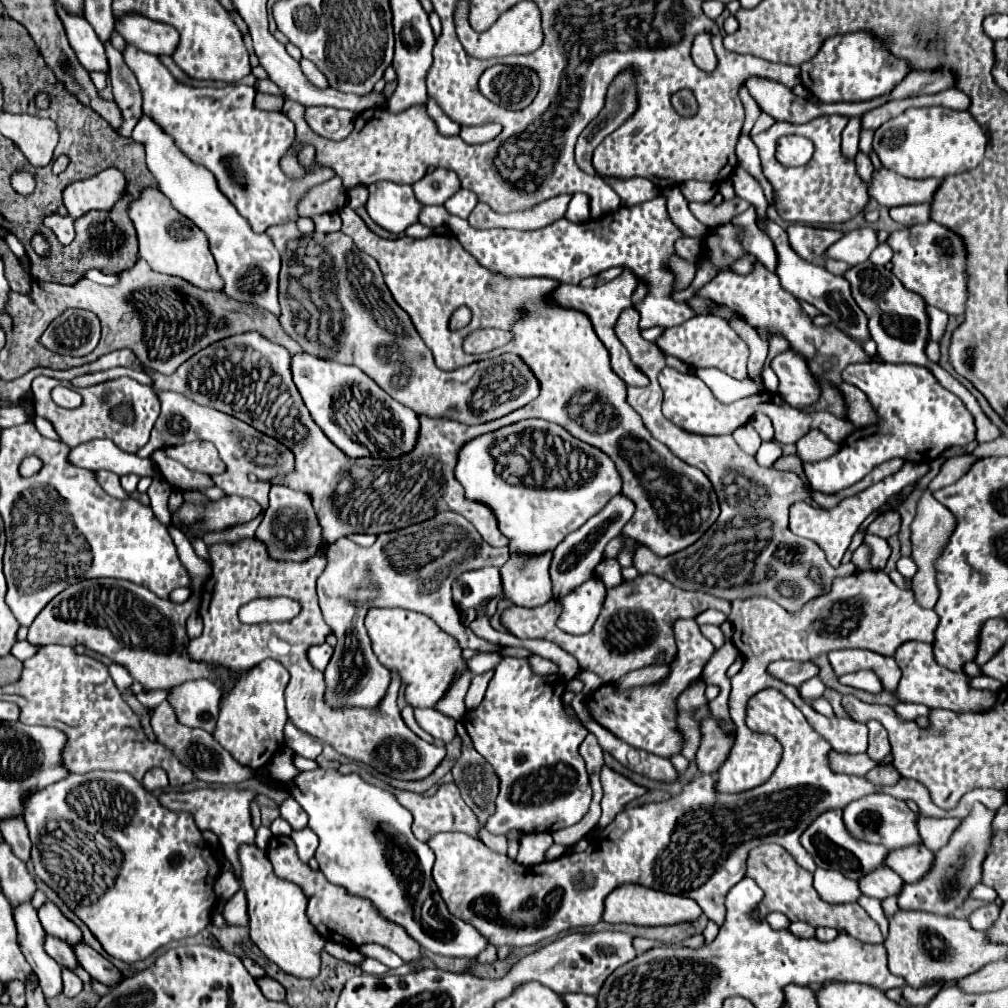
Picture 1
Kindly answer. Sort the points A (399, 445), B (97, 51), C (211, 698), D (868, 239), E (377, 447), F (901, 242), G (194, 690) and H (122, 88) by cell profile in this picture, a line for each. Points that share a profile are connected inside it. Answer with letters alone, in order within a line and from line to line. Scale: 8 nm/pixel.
A E
B
C G
D
F
H

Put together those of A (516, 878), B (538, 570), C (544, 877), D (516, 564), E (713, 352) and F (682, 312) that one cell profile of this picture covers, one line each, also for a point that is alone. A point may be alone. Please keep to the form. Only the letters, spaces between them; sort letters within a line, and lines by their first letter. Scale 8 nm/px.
A C
B D
E
F

